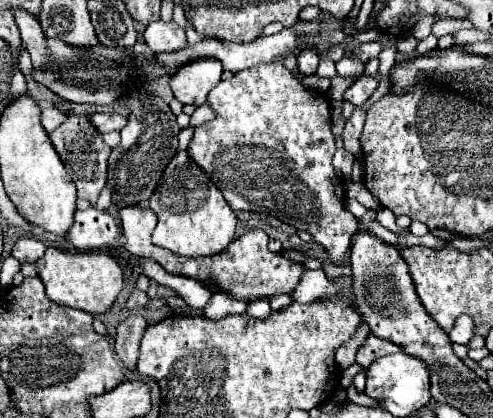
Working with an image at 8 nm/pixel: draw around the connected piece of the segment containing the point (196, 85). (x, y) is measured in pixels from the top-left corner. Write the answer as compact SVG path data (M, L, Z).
M200 59L200 63L188 63L188 67L180 67L176 75L170 77L170 89L174 97L182 103L202 105L210 89L220 83L222 67L216 59Z

